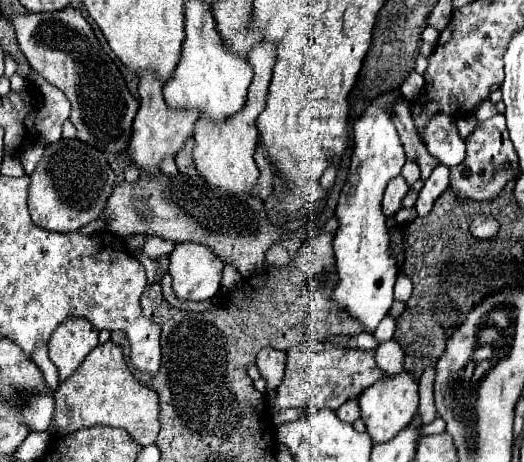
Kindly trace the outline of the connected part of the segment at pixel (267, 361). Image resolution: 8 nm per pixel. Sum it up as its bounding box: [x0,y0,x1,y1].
[256,348,286,390]

